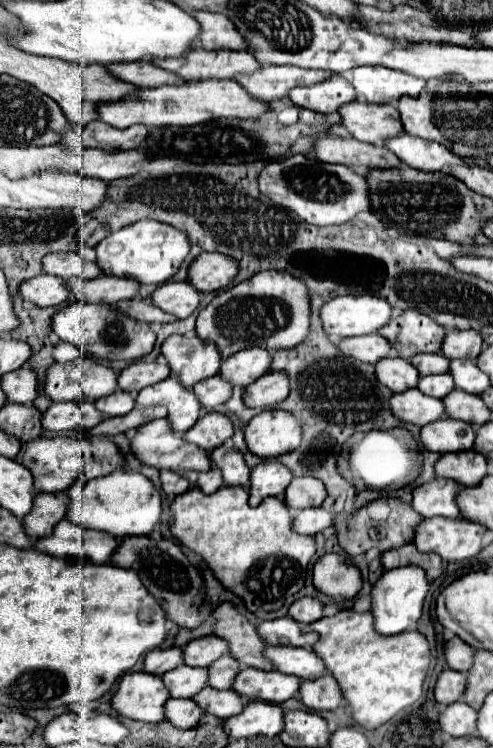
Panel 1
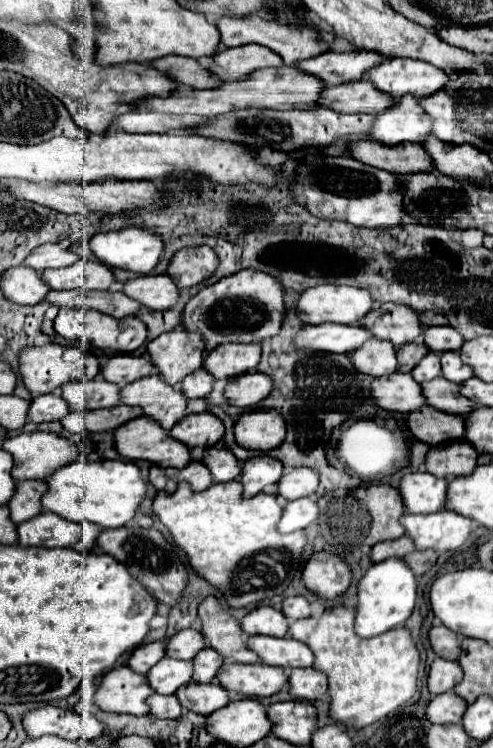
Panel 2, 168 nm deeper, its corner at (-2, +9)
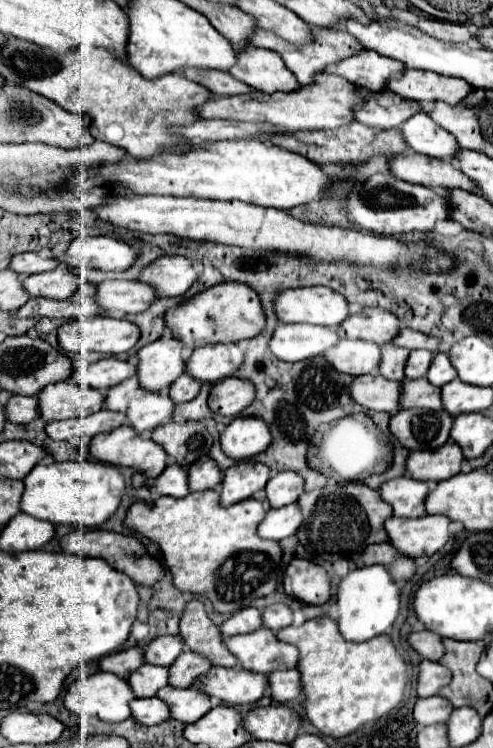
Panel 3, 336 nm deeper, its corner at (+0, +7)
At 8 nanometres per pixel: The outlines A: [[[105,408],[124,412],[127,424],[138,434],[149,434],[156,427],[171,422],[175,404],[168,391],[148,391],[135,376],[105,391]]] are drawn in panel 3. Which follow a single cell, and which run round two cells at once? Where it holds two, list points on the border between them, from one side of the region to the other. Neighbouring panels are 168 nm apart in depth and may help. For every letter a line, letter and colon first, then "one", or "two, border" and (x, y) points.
A: one

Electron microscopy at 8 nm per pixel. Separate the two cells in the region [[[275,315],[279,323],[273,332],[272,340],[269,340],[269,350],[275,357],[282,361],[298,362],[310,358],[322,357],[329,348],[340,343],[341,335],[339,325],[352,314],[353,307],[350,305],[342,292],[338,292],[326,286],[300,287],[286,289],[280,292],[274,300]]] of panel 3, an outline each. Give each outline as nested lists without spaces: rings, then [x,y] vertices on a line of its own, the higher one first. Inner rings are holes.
[[[326,286],[300,287],[280,292],[274,300],[275,315],[281,323],[339,326],[352,314],[350,305],[342,292]]]
[[[279,322],[269,340],[269,350],[282,361],[298,362],[322,357],[329,348],[340,343],[339,326],[309,325],[307,323],[288,324]]]

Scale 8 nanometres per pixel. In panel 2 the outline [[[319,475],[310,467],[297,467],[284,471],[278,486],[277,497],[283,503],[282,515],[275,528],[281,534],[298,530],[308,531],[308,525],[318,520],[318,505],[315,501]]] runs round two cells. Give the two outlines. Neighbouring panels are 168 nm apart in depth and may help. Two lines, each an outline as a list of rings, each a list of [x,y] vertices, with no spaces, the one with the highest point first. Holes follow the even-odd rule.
[[[297,467],[284,471],[278,486],[277,497],[282,502],[289,502],[303,497],[317,495],[319,475],[310,467]]]
[[[316,496],[303,497],[293,501],[284,502],[282,515],[275,528],[281,534],[289,534],[298,530],[308,531],[308,525],[316,524],[318,520],[318,505]]]

